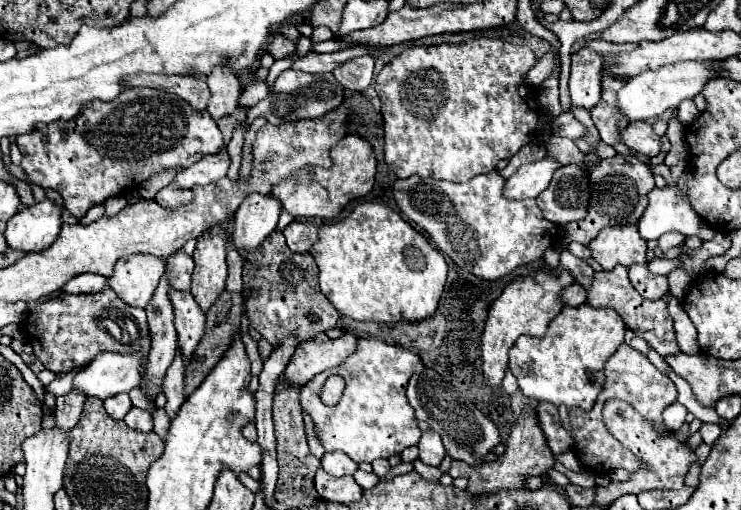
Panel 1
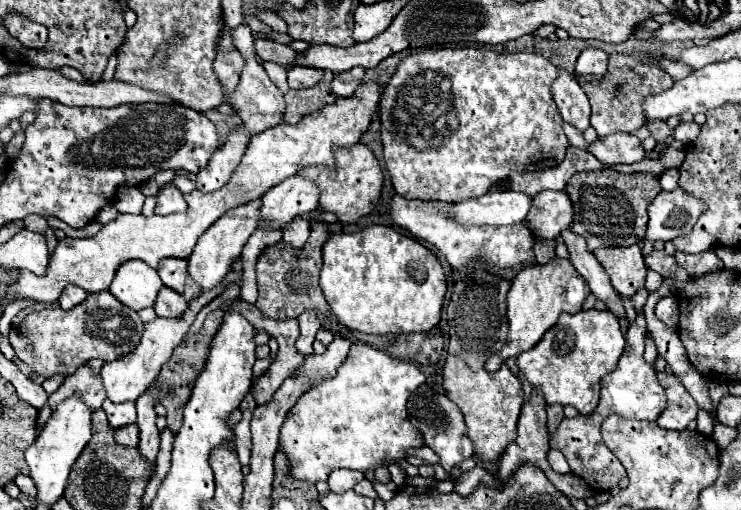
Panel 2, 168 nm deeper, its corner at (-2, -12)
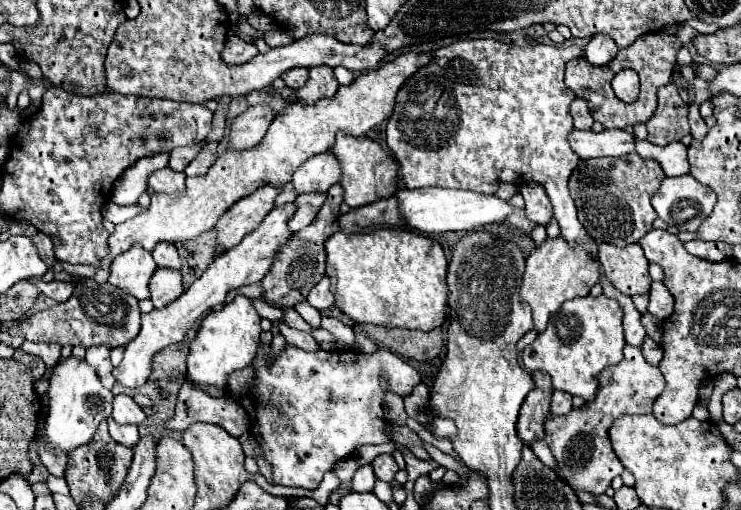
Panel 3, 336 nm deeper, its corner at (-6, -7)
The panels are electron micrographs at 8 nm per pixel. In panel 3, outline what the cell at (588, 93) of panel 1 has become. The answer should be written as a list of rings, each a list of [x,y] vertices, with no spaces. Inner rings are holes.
[[[608,35],[592,37],[584,49],[584,57],[592,65],[606,65],[616,57],[616,53],[618,53],[618,47]]]

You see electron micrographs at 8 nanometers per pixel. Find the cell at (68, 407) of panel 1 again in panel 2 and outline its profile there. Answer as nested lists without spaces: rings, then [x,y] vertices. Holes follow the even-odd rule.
[[[88,364],[80,366],[74,374],[70,374],[66,378],[66,382],[48,398],[50,408],[56,408],[56,404],[66,400],[74,392],[78,392],[90,408],[100,408],[102,402],[106,400],[102,378],[100,378],[100,374],[92,372],[92,368]]]

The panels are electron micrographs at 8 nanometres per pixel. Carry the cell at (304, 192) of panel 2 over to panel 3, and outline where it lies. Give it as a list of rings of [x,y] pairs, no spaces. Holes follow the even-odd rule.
[[[330,151],[320,153],[312,159],[308,159],[304,165],[298,167],[298,171],[292,175],[292,185],[298,195],[302,193],[326,193],[332,185],[336,185],[340,179],[340,165],[330,155]]]

